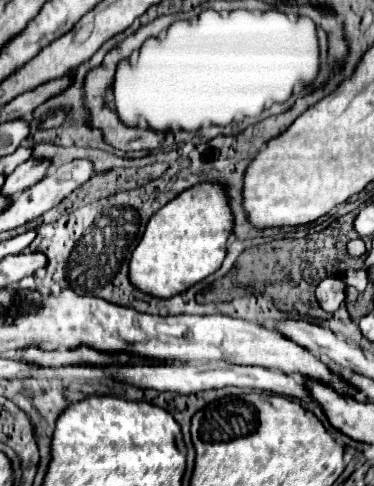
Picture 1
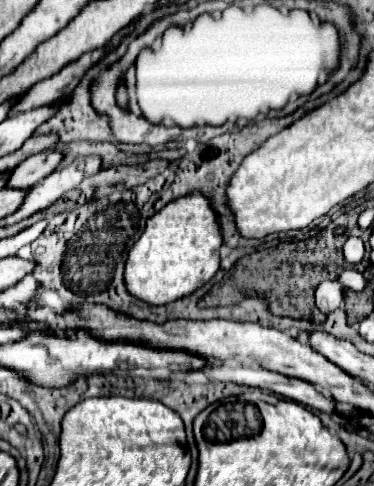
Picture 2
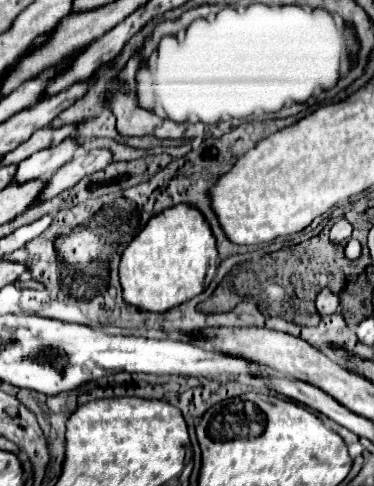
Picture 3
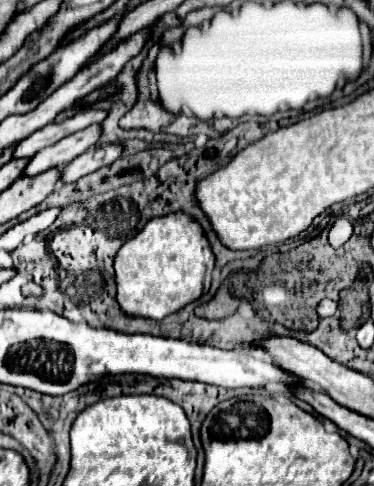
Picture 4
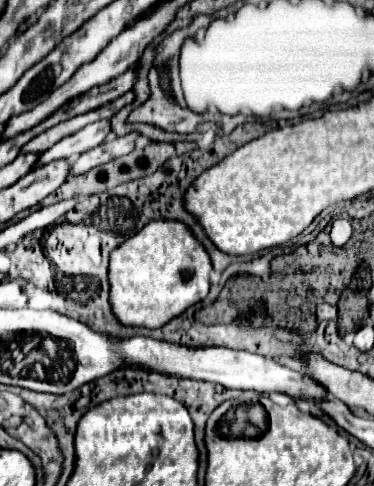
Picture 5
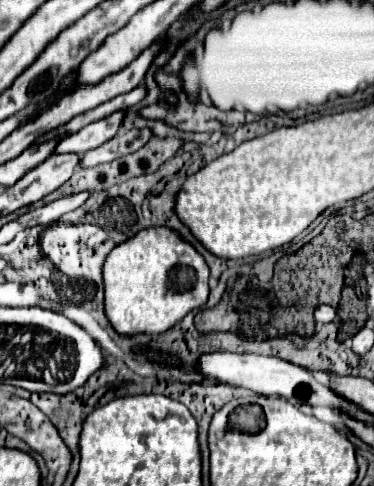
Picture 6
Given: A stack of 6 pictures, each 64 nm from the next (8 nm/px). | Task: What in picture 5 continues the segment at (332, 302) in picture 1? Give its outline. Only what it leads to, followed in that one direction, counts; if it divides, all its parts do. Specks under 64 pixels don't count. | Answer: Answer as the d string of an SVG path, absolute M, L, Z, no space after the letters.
M326 302L318 304L316 316L318 316L318 320L336 320L336 306L326 304Z

